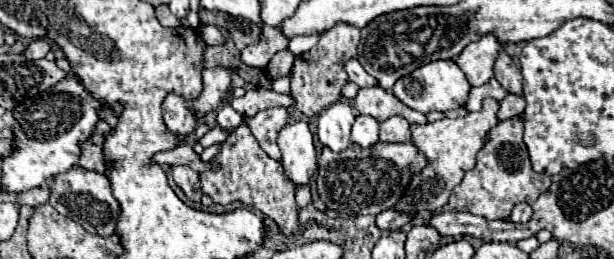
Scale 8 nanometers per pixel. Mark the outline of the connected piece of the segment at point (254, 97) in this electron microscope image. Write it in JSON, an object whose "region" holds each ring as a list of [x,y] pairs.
{"region":[[[251,89],[243,97],[233,99],[231,105],[233,105],[233,109],[237,113],[241,113],[245,119],[249,119],[257,111],[261,111],[261,109],[269,109],[269,107],[291,107],[293,105],[293,97],[291,95],[275,93],[271,89]]]}

